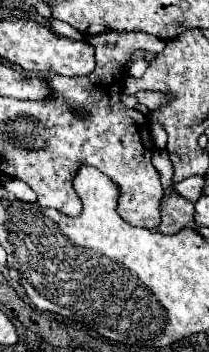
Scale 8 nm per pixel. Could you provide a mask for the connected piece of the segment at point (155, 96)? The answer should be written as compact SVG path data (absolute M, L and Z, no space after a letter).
M137 91L135 97L137 97L137 101L139 101L141 105L149 107L151 111L157 109L159 105L163 105L163 103L169 99L167 95L161 95L161 93L155 93L155 91Z

